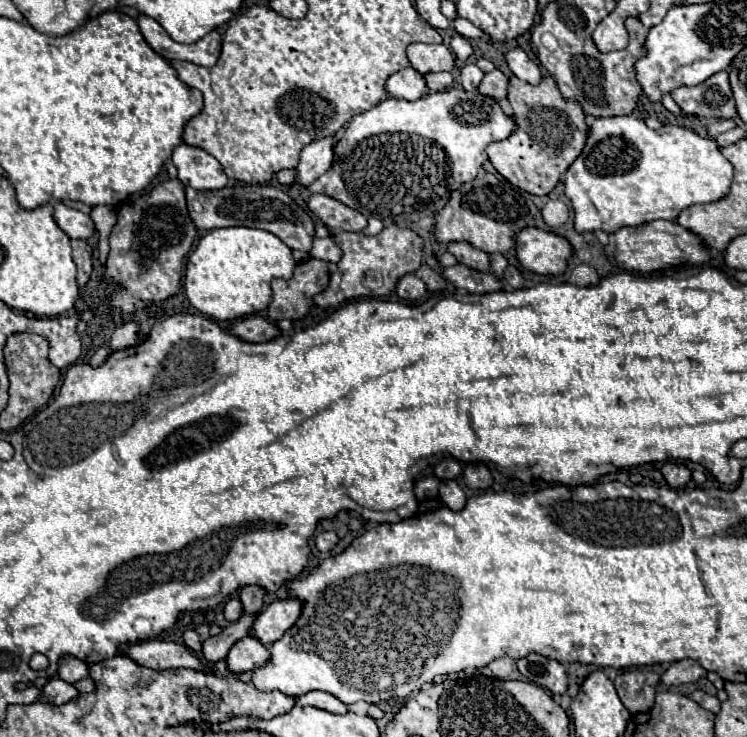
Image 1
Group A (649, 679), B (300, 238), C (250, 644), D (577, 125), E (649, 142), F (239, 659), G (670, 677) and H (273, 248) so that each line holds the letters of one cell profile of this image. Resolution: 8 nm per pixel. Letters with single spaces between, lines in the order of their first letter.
A
B
C F
D
E
G
H

